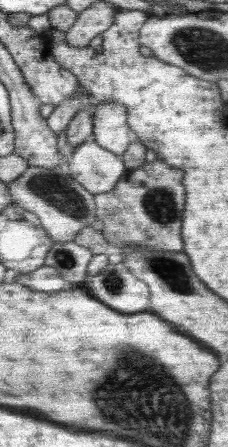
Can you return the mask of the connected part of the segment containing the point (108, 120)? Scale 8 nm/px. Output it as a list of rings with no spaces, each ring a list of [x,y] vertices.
[[[100,103],[92,108],[92,138],[106,150],[122,156],[128,145],[136,137],[131,132],[124,106],[116,103]]]

